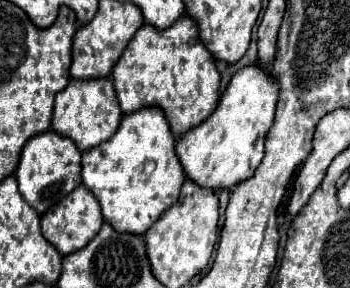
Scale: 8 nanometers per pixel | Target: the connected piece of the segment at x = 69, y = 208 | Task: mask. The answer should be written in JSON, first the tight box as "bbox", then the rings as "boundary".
{"bbox":[41,186,103,256],"boundary":[[[77,186],[69,196],[65,196],[65,200],[61,200],[61,204],[49,208],[49,212],[45,212],[41,216],[43,238],[49,244],[53,244],[61,256],[73,254],[75,250],[83,248],[89,240],[93,240],[93,236],[99,232],[101,224],[103,224],[103,220],[101,220],[101,208],[97,208],[97,200],[93,200],[93,194],[81,186]]]}

